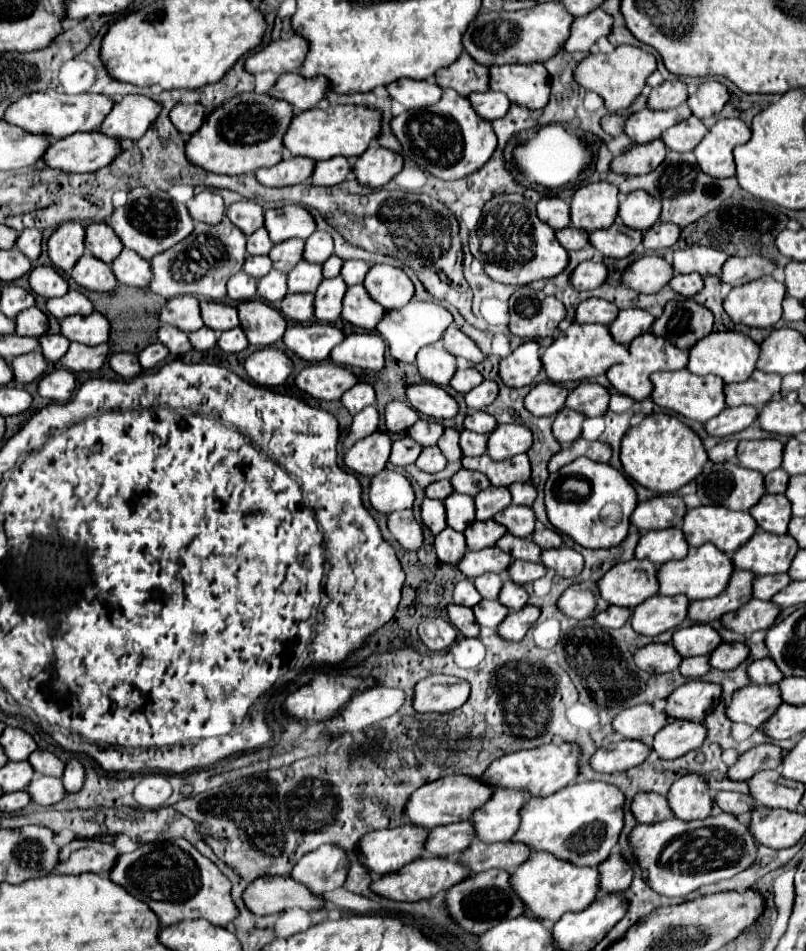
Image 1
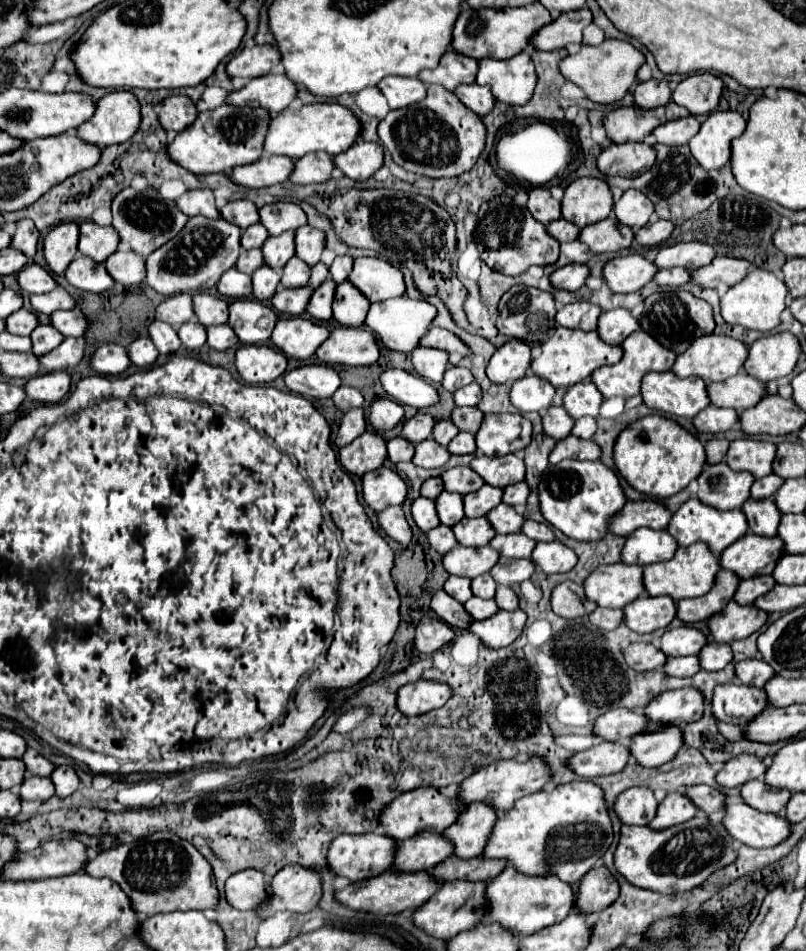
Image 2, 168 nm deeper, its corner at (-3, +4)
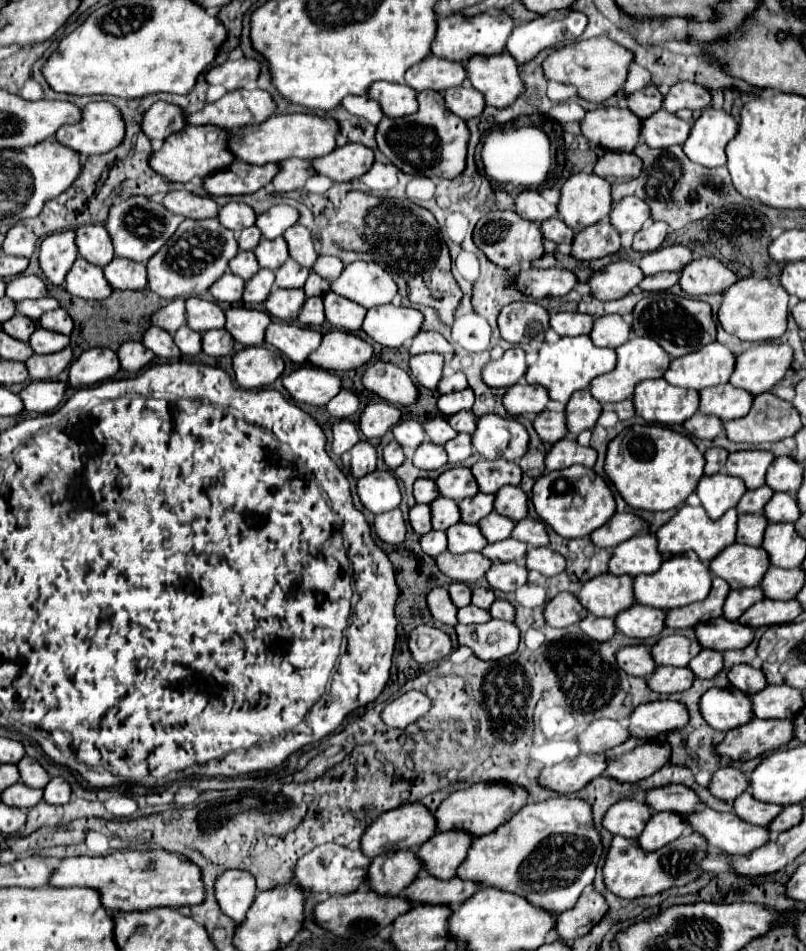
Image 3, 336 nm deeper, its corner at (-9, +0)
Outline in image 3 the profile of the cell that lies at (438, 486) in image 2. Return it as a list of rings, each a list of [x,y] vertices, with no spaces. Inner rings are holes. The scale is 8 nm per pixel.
[[[417,479],[413,485],[413,495],[417,503],[431,503],[439,497],[439,491],[433,483],[433,479]]]

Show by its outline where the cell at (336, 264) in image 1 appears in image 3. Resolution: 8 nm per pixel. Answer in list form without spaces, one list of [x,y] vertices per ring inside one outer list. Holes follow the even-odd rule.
[[[315,273],[309,275],[309,279],[307,279],[305,287],[303,287],[303,291],[305,291],[307,297],[315,297],[315,295],[321,297],[321,295],[325,295],[329,289],[331,289],[331,283],[325,281],[325,279],[321,279],[321,277],[315,275]]]

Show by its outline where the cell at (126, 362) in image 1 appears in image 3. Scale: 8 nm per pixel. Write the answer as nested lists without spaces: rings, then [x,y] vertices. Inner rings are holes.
[[[101,347],[87,349],[69,365],[69,385],[75,389],[89,387],[105,379],[111,379],[117,371],[119,361],[115,351]]]

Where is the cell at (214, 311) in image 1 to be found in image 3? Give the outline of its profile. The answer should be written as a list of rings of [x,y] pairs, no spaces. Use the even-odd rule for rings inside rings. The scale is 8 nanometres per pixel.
[[[189,297],[185,301],[185,315],[187,327],[193,331],[207,331],[207,329],[221,329],[225,325],[225,313],[217,303],[211,303],[201,297]]]

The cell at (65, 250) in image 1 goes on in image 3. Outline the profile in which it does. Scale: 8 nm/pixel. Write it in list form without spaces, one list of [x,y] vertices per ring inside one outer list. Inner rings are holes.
[[[75,231],[53,233],[41,241],[39,267],[47,281],[51,281],[53,285],[63,285],[65,275],[77,257]]]

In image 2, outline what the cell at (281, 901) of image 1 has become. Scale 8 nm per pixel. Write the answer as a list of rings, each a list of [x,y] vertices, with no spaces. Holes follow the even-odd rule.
[[[245,869],[227,879],[225,897],[235,909],[255,909],[263,903],[263,897],[267,897],[267,883],[269,879],[263,877],[261,871]]]

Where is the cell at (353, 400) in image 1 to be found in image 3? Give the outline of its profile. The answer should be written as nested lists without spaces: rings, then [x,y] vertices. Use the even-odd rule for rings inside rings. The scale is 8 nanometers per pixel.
[[[341,389],[329,403],[327,403],[327,411],[335,417],[335,419],[347,419],[351,415],[355,415],[359,409],[359,399],[355,397],[355,393],[351,393],[349,389]]]

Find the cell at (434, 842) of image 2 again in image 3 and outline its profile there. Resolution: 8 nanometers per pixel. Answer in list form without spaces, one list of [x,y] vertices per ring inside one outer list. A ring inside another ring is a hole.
[[[389,851],[379,855],[369,865],[367,887],[373,887],[377,893],[399,895],[407,883],[411,883],[421,871],[421,863],[415,851]]]

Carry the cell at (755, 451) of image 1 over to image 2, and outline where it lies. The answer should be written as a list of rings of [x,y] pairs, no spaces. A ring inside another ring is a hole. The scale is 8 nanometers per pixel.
[[[737,439],[731,441],[727,451],[727,465],[733,471],[749,471],[757,479],[773,473],[775,445],[757,439]]]

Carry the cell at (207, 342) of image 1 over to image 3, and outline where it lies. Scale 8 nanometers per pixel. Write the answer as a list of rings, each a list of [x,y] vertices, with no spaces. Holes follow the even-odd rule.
[[[187,325],[179,327],[179,331],[173,335],[173,341],[183,355],[195,357],[201,353],[201,335],[197,331],[189,331]]]

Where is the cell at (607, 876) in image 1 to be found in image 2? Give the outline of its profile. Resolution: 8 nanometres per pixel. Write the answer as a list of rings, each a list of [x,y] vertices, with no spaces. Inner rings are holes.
[[[605,865],[591,869],[577,891],[575,907],[583,913],[599,913],[619,897],[619,883]]]

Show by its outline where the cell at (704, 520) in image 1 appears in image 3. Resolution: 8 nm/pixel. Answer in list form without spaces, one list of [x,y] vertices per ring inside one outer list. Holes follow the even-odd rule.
[[[683,505],[675,517],[671,517],[657,533],[657,543],[661,555],[681,555],[685,551],[695,551],[697,557],[705,563],[709,563],[713,557],[717,557],[725,547],[729,547],[735,541],[737,535],[737,511],[725,511],[721,519],[709,519],[703,507],[689,507]]]

